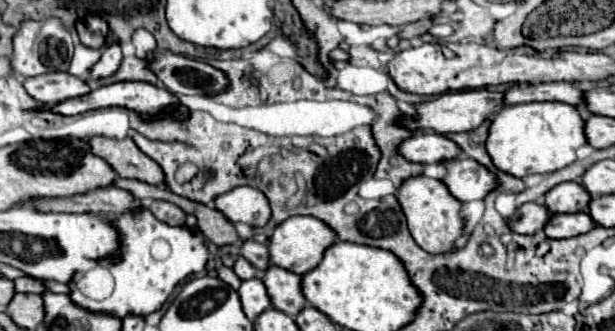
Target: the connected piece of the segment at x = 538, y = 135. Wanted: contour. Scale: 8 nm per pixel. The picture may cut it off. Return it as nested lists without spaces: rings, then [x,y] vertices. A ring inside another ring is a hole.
[[[528,102],[516,108],[502,108],[490,126],[486,142],[496,168],[524,178],[530,174],[554,172],[576,160],[576,150],[586,144],[584,118],[576,106],[560,102]]]

